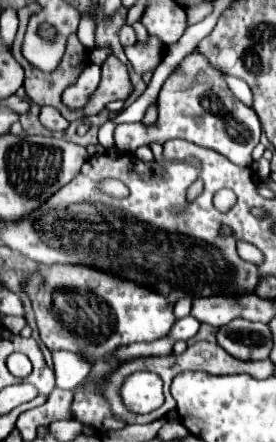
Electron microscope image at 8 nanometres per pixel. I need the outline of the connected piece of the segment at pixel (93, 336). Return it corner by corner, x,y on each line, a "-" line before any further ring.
40,265
28,275
22,285
24,293
32,301
32,309
36,315
36,325
40,331
40,339
48,349
68,349
88,357
104,357
114,351
118,345
136,343
152,343
164,339
172,325
176,323
176,315
172,313
174,305
160,297
160,293
152,293
152,289
144,289
144,285
136,285
134,281
124,281
120,277
112,277
112,273
100,273
100,269
88,269
88,265

